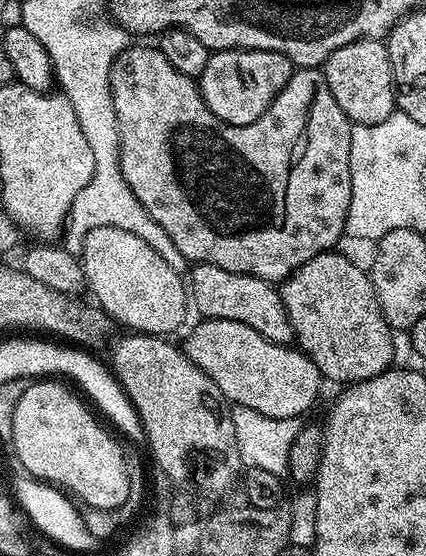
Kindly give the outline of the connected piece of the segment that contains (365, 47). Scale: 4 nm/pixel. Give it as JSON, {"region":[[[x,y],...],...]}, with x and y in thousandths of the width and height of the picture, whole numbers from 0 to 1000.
{"region":[[[843,68],[793,86],[756,121],[775,167],[793,180],[793,194],[812,201],[819,219],[876,227],[906,216],[932,196],[930,149],[915,122],[908,81],[890,68]]]}

